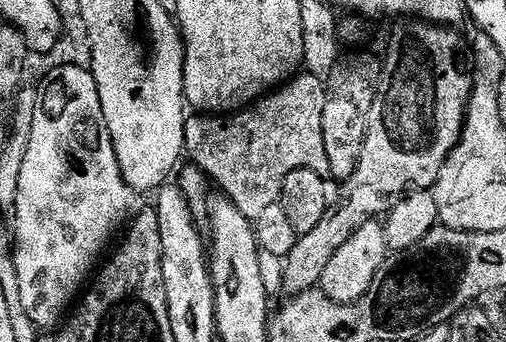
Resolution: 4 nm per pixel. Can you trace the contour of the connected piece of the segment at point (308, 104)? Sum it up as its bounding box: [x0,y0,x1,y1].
[185,73,329,221]

